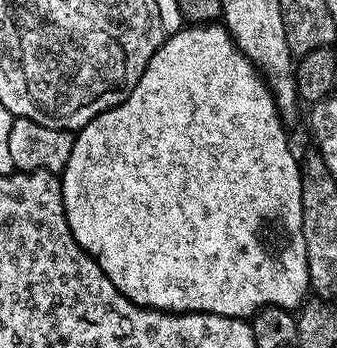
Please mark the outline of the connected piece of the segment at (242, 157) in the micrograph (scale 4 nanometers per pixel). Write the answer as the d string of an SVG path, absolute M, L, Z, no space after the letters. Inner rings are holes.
M217 21L183 26L174 35L168 36L151 61L147 61L143 77L139 77L135 89L131 89L124 103L99 113L99 117L76 132L71 157L59 175L65 216L75 241L97 260L99 269L103 269L111 285L115 285L123 297L142 307L152 307L155 311L202 311L208 315L248 320L263 307L300 308L311 291L307 245L303 241L301 164L298 156L293 156L293 147L289 144L285 127L286 120L281 118L281 110L265 84L265 78L235 45L225 26Z

